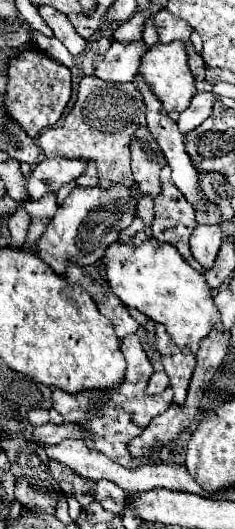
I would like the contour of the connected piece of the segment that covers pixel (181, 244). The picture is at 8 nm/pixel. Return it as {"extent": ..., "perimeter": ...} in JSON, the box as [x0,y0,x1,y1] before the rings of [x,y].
{"extent":[151,170,195,256],"perimeter":[[[161,170],[161,194],[155,196],[155,220],[151,234],[159,242],[173,244],[183,256],[189,256],[189,234],[195,230],[195,212],[181,190],[171,180],[171,170]]]}

